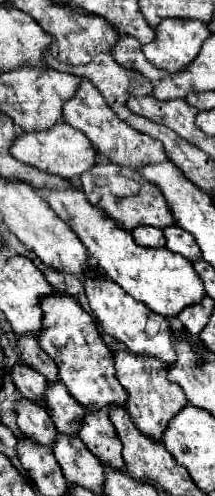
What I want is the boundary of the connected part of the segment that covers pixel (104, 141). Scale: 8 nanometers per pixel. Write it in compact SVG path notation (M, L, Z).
M81 80L75 96L65 102L63 122L73 126L75 130L81 130L93 142L93 146L99 150L99 154L115 164L135 168L141 164L157 164L167 158L163 144L159 144L159 140L155 140L143 132L137 132L127 122L119 120L115 116L115 112L111 112L111 108L107 106L105 98L97 92L97 88L89 80Z

